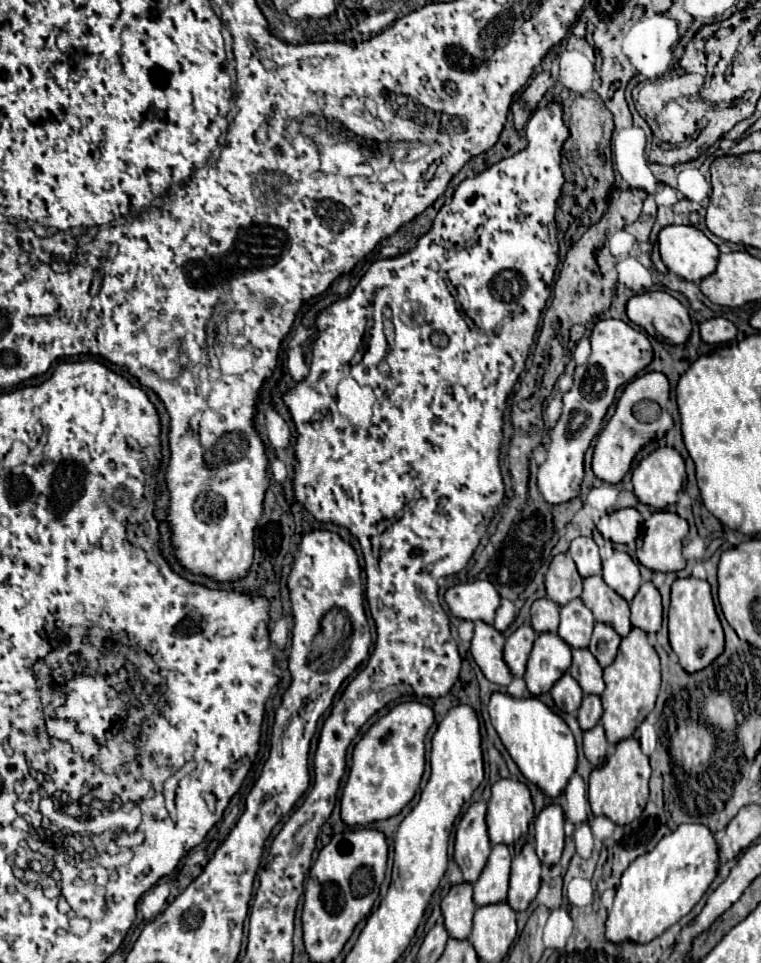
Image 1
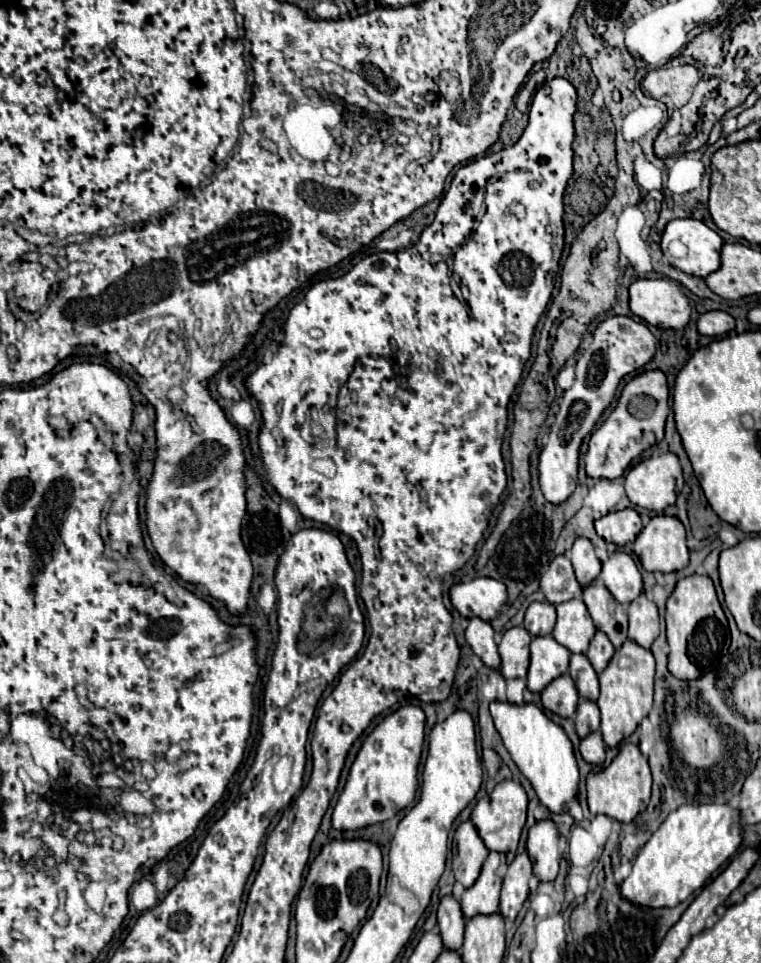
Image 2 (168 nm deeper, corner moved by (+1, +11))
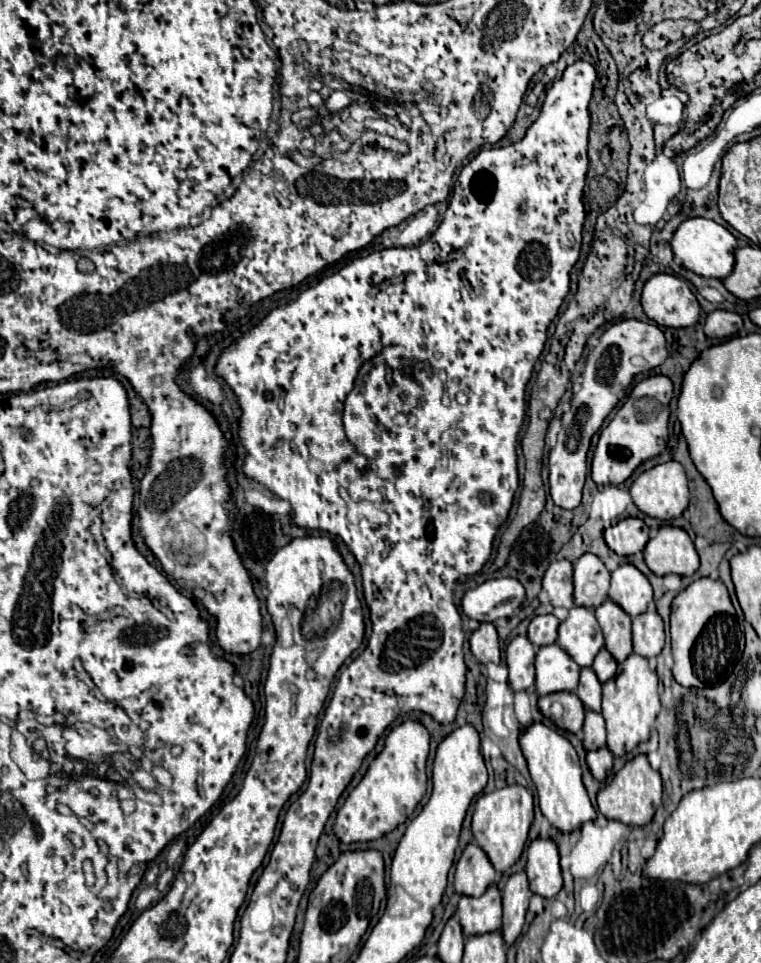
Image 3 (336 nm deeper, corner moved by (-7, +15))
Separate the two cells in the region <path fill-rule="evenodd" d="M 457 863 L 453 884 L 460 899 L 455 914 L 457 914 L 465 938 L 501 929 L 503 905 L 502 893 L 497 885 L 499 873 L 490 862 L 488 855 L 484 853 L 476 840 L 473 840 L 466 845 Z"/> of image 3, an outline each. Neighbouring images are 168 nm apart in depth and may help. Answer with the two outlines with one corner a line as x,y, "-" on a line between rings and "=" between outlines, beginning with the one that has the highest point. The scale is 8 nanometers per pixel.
476,840
466,845
457,863
453,884
460,896
480,897
489,885
498,881
498,871
=
494,882
480,897
460,896
455,914
465,938
501,929
503,905
498,888
497,882

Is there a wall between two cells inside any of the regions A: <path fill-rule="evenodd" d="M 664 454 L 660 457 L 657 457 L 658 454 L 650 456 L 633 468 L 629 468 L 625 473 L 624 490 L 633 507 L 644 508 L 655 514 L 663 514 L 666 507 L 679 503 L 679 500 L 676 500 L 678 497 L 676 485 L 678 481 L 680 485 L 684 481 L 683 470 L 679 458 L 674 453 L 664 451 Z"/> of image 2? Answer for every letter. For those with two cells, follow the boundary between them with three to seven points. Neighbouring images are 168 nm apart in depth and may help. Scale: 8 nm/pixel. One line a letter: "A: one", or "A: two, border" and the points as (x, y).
A: one

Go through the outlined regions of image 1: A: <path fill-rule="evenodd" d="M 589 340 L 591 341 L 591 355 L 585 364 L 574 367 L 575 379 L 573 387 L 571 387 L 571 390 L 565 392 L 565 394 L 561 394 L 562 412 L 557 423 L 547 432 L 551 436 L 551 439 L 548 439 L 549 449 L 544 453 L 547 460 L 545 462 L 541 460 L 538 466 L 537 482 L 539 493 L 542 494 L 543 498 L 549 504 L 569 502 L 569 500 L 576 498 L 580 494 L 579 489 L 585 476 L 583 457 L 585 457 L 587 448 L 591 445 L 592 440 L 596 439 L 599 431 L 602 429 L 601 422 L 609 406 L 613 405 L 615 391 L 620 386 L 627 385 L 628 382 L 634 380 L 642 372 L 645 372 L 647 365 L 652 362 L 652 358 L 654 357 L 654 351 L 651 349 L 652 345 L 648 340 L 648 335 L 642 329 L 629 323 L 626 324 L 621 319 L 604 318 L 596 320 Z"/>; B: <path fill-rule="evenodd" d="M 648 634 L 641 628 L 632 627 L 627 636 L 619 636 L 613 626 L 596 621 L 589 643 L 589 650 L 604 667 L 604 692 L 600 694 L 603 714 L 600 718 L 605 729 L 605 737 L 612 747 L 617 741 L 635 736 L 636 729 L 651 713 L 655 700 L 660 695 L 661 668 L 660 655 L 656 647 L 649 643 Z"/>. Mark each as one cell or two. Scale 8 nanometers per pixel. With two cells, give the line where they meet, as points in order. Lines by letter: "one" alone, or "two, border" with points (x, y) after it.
A: one
B: two, border (622, 637), (614, 659), (604, 667)

